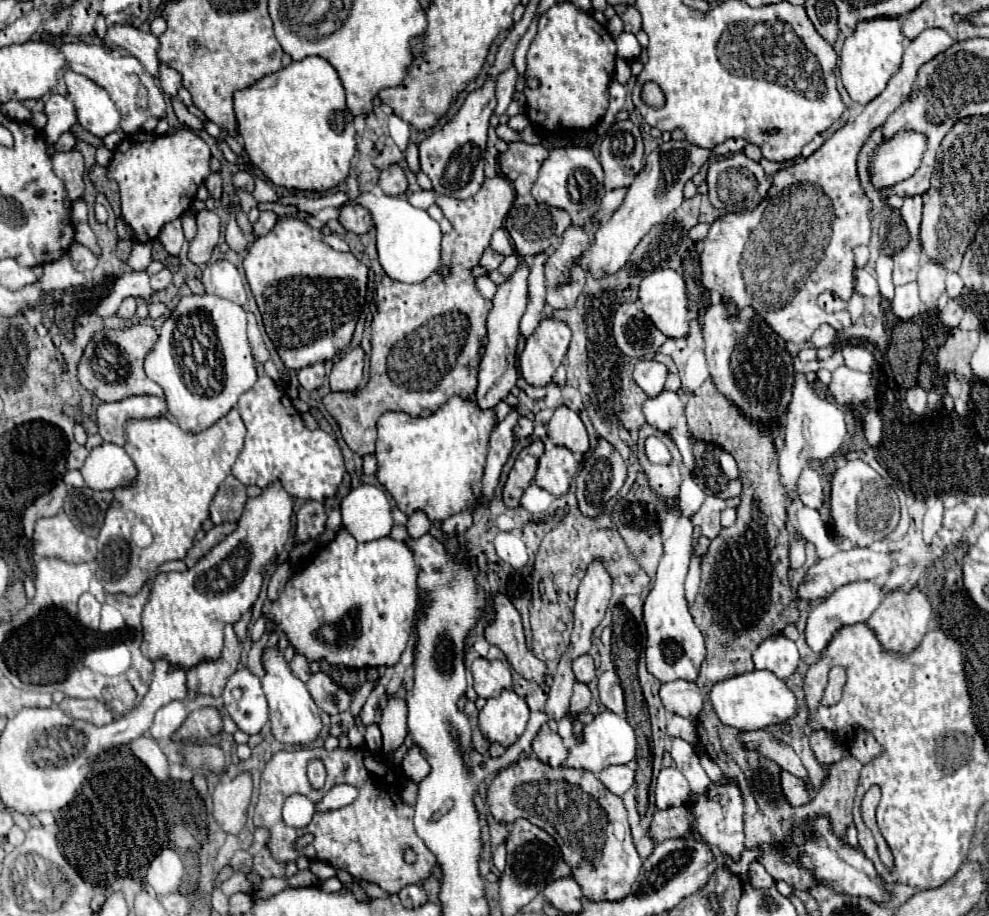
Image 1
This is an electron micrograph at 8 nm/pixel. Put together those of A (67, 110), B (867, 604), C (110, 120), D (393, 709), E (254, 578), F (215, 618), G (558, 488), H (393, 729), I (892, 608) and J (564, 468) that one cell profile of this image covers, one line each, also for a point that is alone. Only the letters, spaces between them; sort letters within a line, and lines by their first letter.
A
B
C
D H
E F
G J
I

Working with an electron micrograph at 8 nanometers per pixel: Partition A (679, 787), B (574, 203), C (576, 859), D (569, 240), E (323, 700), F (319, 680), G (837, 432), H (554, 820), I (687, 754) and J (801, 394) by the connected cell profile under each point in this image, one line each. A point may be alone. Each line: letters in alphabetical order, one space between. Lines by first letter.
A
B
C H
D
E F
G J
I

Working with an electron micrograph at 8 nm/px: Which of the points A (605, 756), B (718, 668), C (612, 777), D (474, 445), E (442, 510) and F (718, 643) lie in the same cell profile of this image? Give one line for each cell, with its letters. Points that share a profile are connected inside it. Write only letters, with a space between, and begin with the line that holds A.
A
B F
C
D E

